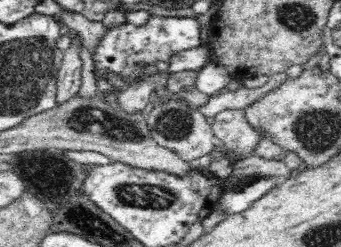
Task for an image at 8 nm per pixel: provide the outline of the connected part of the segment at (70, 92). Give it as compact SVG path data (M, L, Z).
M69 29L66 33L71 37L71 45L63 50L62 62L57 74L57 103L65 103L71 99L81 85L81 37L74 30Z

